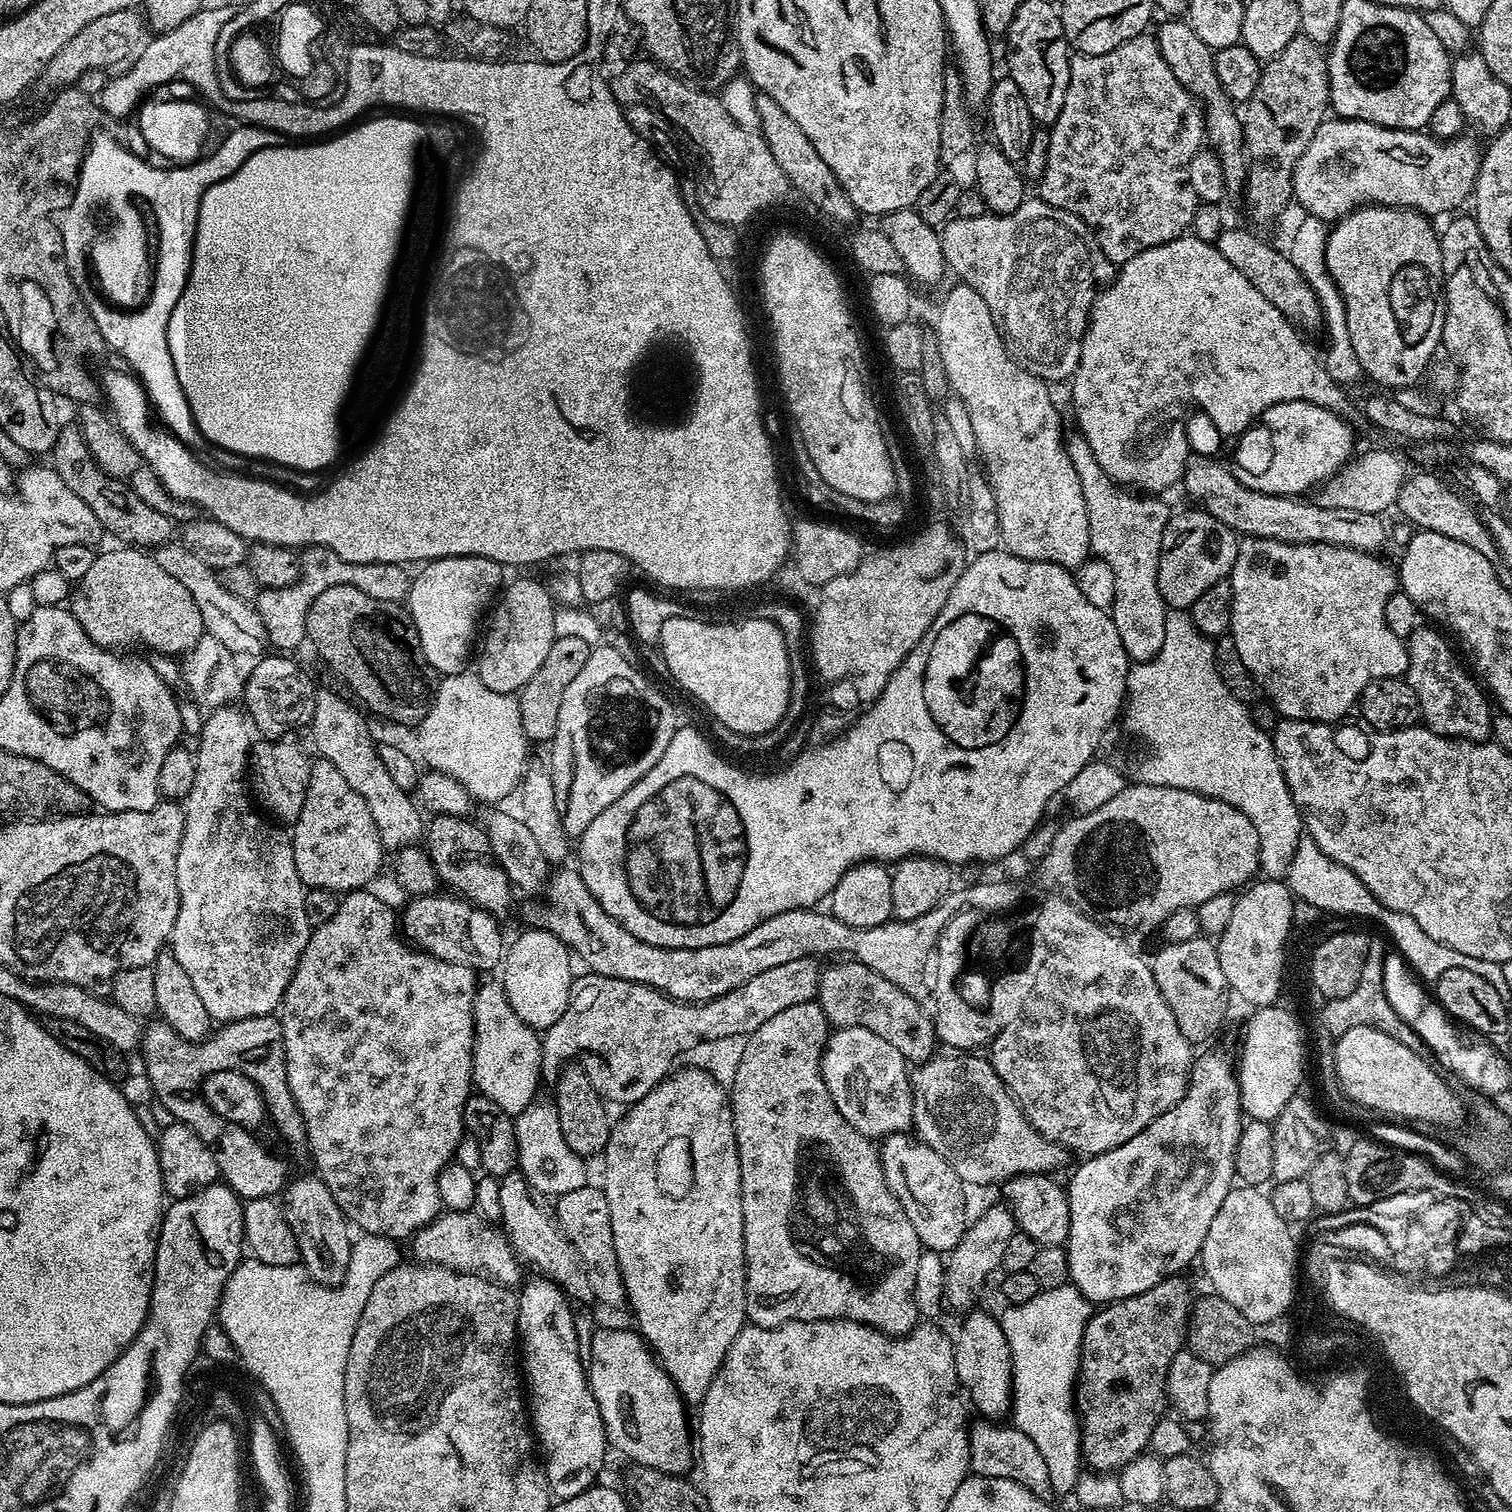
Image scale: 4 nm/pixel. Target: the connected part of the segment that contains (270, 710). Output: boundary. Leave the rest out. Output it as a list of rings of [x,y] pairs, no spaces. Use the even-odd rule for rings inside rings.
[[[272,654],[257,659],[252,668],[252,673],[247,673],[244,681],[243,707],[249,716],[257,733],[268,738],[280,738],[291,733],[294,728],[311,725],[314,706],[316,705],[317,685],[312,685],[312,680],[292,660],[287,660],[287,655]]]

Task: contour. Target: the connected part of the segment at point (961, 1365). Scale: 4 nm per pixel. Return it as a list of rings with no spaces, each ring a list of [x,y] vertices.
[[[988,1312],[967,1313],[960,1337],[954,1340],[956,1349],[956,1373],[963,1391],[972,1395],[972,1404],[980,1411],[981,1417],[993,1422],[1009,1415],[1012,1406],[1012,1355],[1006,1342],[999,1319]]]

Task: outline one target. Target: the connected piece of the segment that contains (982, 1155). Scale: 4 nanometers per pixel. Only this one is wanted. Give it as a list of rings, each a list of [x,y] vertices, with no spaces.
[[[976,1054],[934,1056],[911,1069],[913,1127],[917,1137],[936,1154],[950,1163],[963,1183],[972,1186],[1001,1185],[1024,1174],[1050,1174],[1062,1165],[1070,1154],[1067,1149],[1038,1134],[1025,1117],[1020,1105],[994,1070],[989,1059]]]

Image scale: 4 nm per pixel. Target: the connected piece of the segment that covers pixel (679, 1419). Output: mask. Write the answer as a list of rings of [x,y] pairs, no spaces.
[[[600,1328],[592,1336],[592,1361],[589,1359],[586,1364],[586,1371],[588,1374],[588,1385],[592,1388],[594,1398],[600,1407],[602,1414],[602,1422],[604,1423],[604,1431],[608,1434],[609,1445],[613,1449],[617,1448],[624,1456],[629,1456],[632,1459],[633,1465],[642,1468],[653,1468],[659,1472],[669,1472],[672,1476],[684,1476],[687,1473],[687,1468],[694,1464],[694,1440],[688,1437],[688,1412],[686,1401],[680,1395],[679,1390],[676,1388],[676,1383],[669,1378],[666,1370],[661,1366],[659,1360],[650,1351],[648,1344],[644,1341],[644,1337],[640,1335],[639,1331],[631,1330],[627,1332],[624,1328]]]

